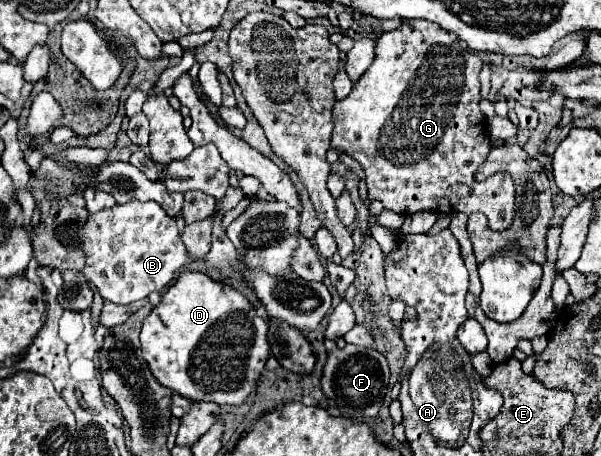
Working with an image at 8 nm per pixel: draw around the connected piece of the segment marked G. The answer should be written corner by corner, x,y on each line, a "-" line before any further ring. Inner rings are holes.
403,20
405,26
391,30
387,34
383,34
377,44
375,44
375,60
373,64
367,68
367,72
353,84
353,90
347,98
337,100
333,106
333,138
331,138
331,146
341,150
343,154
351,156
353,160
357,160
365,172
365,180
367,180
367,190
369,190
369,200
381,200
383,208
393,210
397,214
415,214
421,210
433,210
433,212
445,212
445,214
453,214
453,212
465,212
465,214
473,214
473,212
481,212
487,216
489,226
501,230
507,228
513,220
513,202
515,202
515,186
509,174
505,176
489,176
489,184
479,184
473,174
477,170
477,166
481,166
489,154
489,130
487,130
487,122
485,116
479,110
479,72
481,72
481,58
473,52
469,52
461,40
457,36
453,36
451,32
443,30
441,26
433,24
433,22
425,22
425,20

